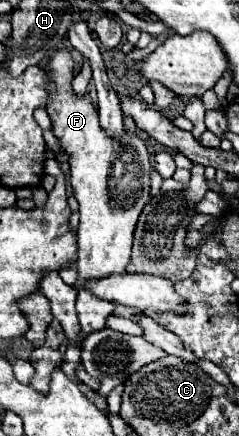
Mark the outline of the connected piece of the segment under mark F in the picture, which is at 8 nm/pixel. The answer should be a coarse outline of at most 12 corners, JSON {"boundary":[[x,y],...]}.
{"boundary":[[57,52],[47,112],[71,156],[79,278],[125,272],[149,152],[99,126]]}

